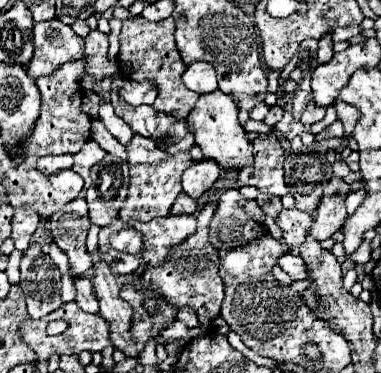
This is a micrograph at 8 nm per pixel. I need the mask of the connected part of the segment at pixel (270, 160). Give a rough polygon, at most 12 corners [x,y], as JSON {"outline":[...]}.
{"outline":[[258,134],[254,164],[240,186],[286,196],[284,152],[274,134]]}

